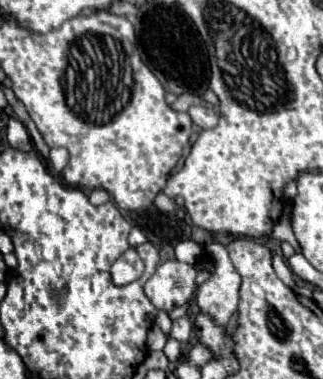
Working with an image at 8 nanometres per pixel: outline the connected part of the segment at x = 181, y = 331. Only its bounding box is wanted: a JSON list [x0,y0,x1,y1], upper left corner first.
[171,316,193,342]

